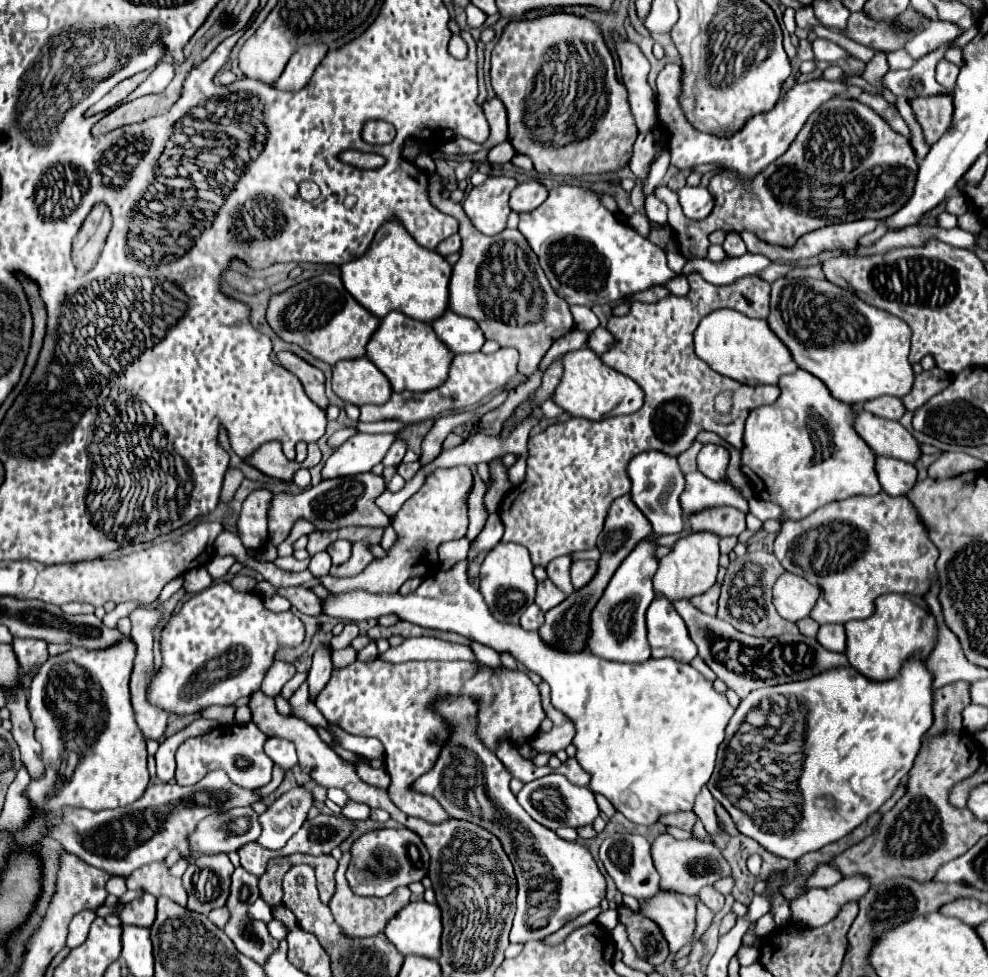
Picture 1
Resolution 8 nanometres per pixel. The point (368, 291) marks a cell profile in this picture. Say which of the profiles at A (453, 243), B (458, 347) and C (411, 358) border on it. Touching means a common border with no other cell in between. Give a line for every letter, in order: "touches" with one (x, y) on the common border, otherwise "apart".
A: touches (439, 253)
B: touches (439, 316)
C: touches (406, 315)

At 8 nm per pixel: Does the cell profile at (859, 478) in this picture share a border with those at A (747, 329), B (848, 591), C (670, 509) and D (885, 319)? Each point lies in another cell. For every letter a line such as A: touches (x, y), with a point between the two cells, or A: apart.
A: touches (787, 374)
B: touches (831, 502)
C: apart
D: touches (825, 385)

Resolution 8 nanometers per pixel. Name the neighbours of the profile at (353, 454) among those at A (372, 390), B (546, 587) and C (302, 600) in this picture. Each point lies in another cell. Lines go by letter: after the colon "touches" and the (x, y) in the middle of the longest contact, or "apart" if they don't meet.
A: apart
B: apart
C: apart

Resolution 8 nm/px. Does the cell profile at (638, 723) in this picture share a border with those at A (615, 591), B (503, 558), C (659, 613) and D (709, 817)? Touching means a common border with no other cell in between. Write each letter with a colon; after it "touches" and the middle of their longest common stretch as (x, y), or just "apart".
A: touches (615, 660)
B: touches (491, 612)
C: touches (670, 657)
D: touches (696, 796)

